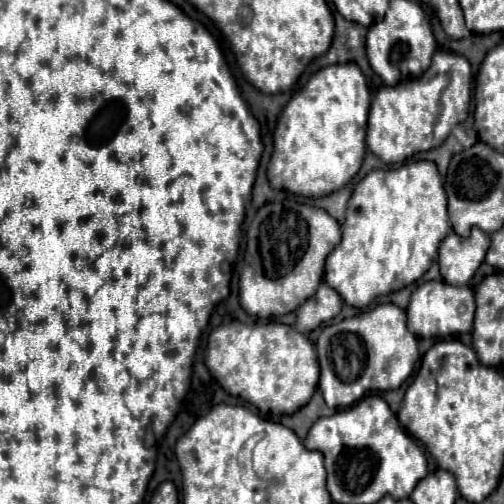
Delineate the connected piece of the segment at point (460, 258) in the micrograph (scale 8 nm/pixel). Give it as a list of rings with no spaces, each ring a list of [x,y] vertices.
[[[477,227],[471,231],[469,239],[461,239],[457,233],[449,233],[439,247],[437,259],[443,279],[453,285],[467,285],[483,263],[487,249],[489,235],[477,231]]]

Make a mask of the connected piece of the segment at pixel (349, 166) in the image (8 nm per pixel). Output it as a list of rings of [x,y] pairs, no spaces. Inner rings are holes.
[[[355,63],[329,65],[317,71],[307,85],[285,105],[279,115],[273,135],[273,155],[267,167],[267,177],[273,189],[289,191],[303,197],[325,197],[347,185],[361,169],[365,157],[365,133],[369,117],[371,93],[361,69]]]

